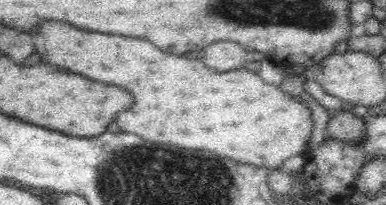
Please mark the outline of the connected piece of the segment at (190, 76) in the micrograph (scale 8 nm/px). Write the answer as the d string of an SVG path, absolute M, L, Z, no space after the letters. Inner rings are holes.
M45 21L39 37L45 41L41 53L43 63L59 65L129 91L135 103L123 111L125 115L115 115L115 123L145 141L207 149L239 163L271 170L289 157L301 155L305 143L311 140L313 121L308 106L289 99L279 87L263 83L257 73L247 69L215 73L197 59L175 57L159 51L149 41L91 33L59 21Z

